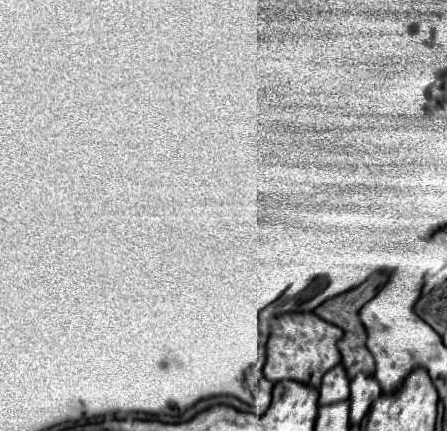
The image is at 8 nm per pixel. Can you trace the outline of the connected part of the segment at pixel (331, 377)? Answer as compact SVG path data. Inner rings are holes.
M343 366L329 370L319 388L319 406L337 404L347 398L349 398L349 380L345 376Z

